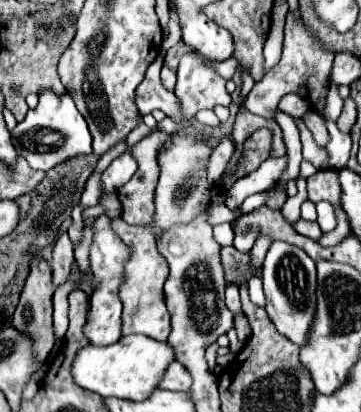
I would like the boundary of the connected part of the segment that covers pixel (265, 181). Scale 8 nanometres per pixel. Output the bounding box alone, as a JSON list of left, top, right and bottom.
[226,157,286,209]

